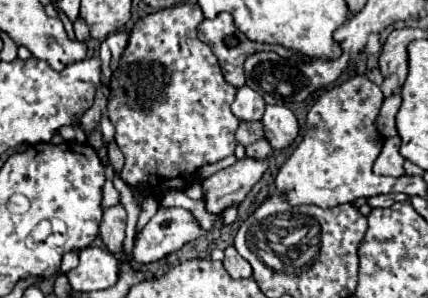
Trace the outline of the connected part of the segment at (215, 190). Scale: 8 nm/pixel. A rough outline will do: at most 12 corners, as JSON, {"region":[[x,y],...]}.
{"region":[[243,159],[203,179],[207,213],[241,203],[267,169]]}

